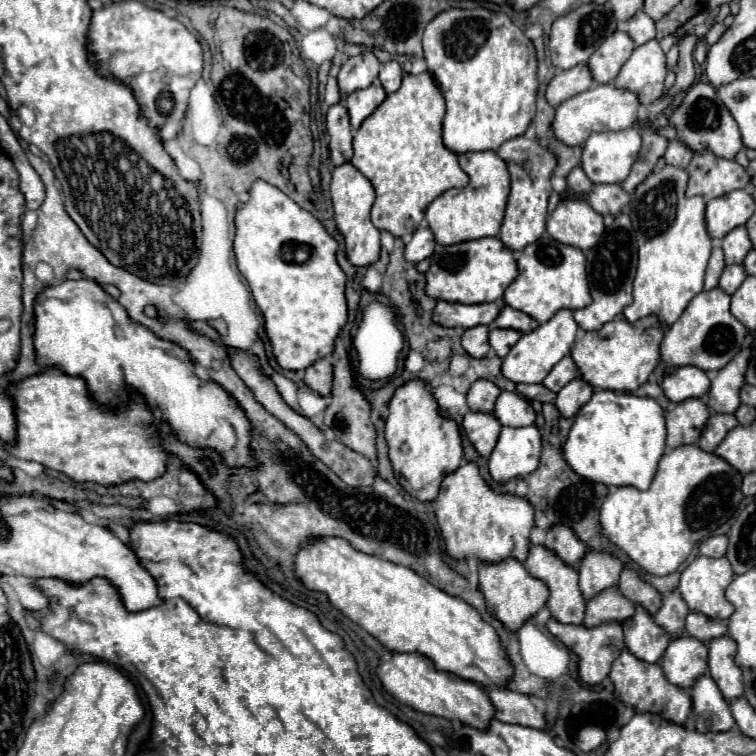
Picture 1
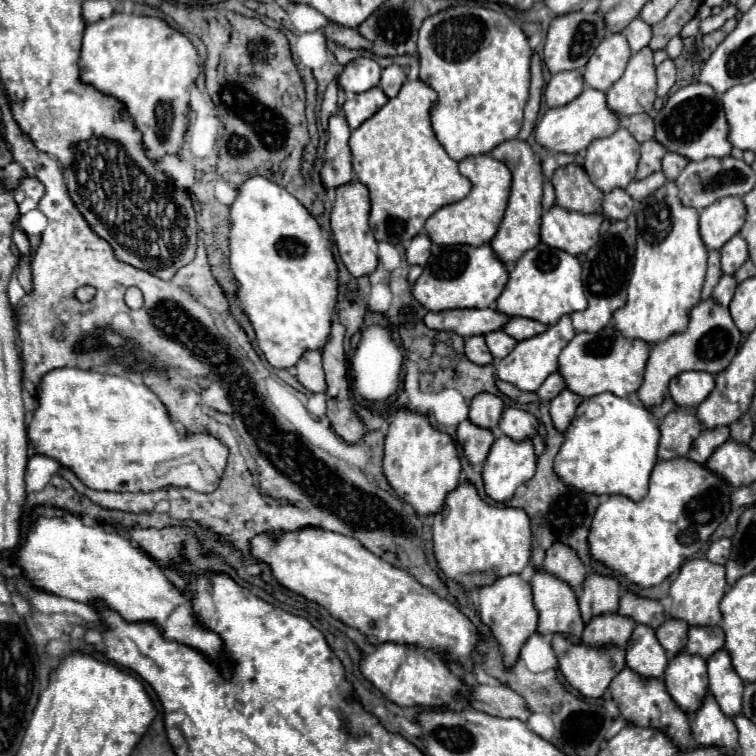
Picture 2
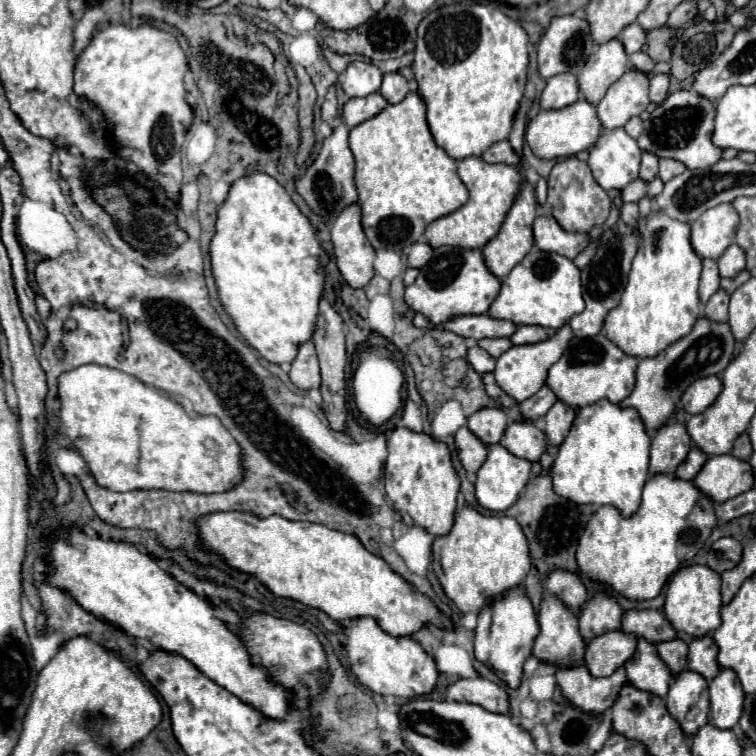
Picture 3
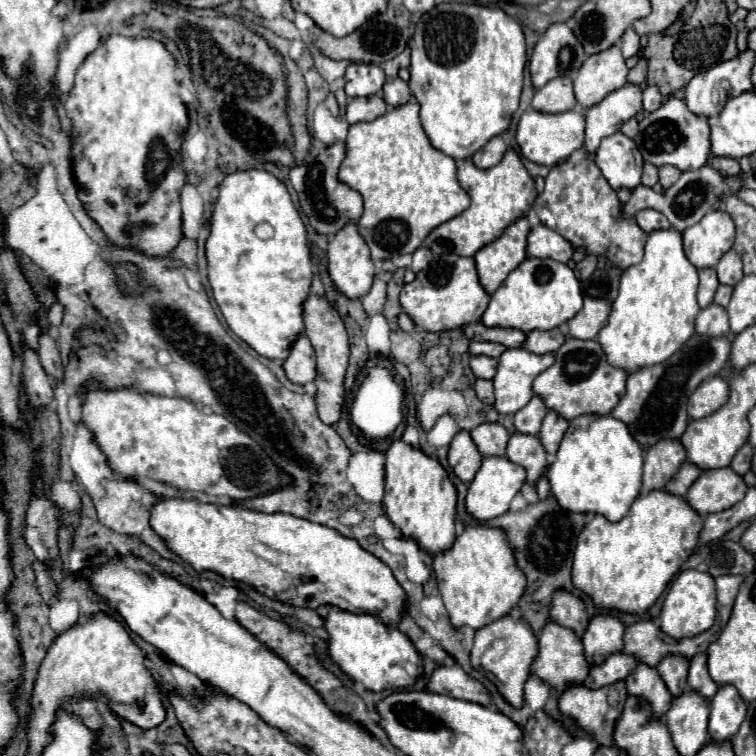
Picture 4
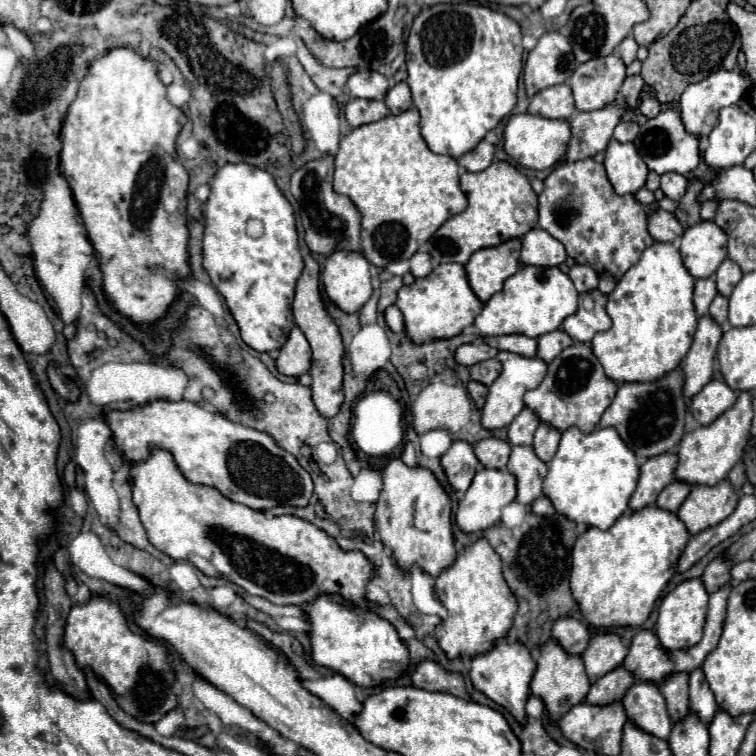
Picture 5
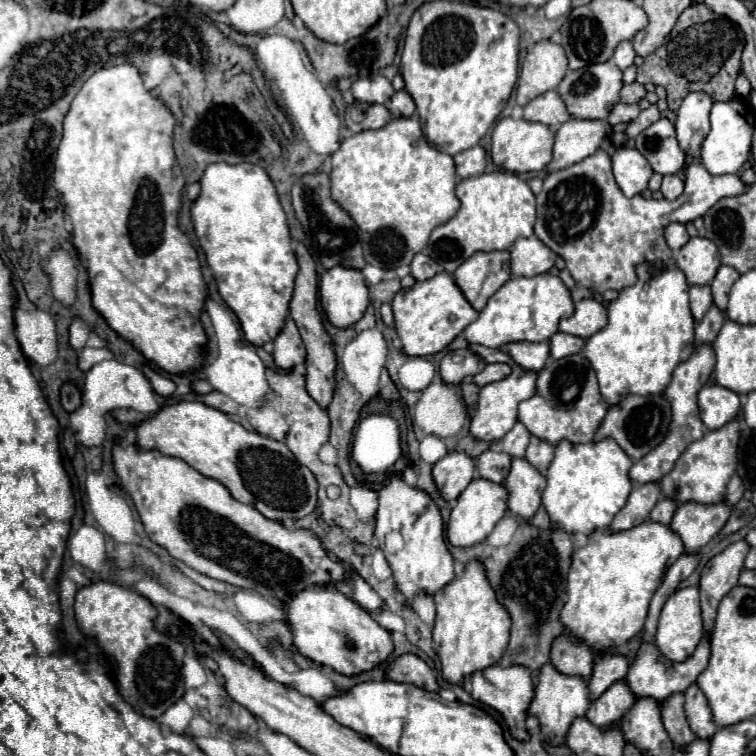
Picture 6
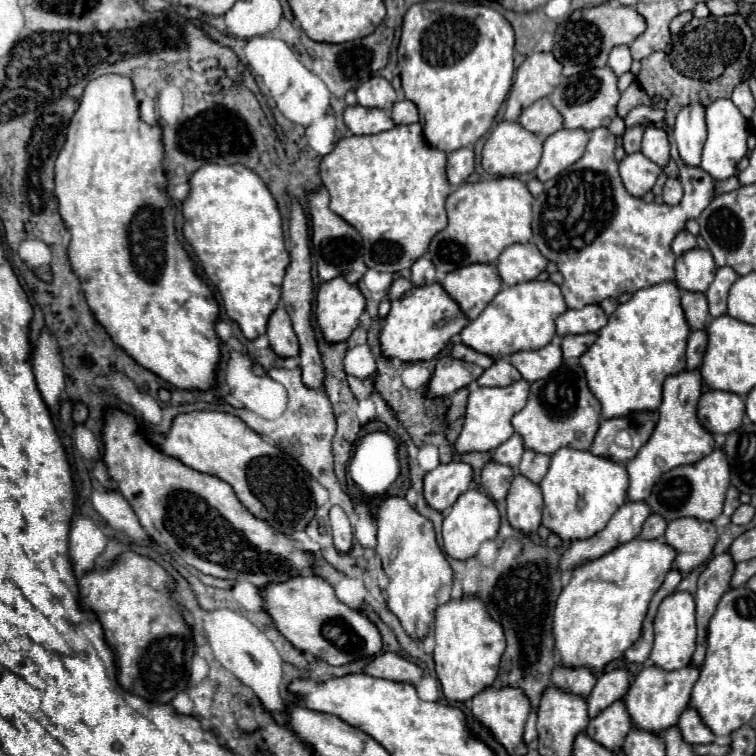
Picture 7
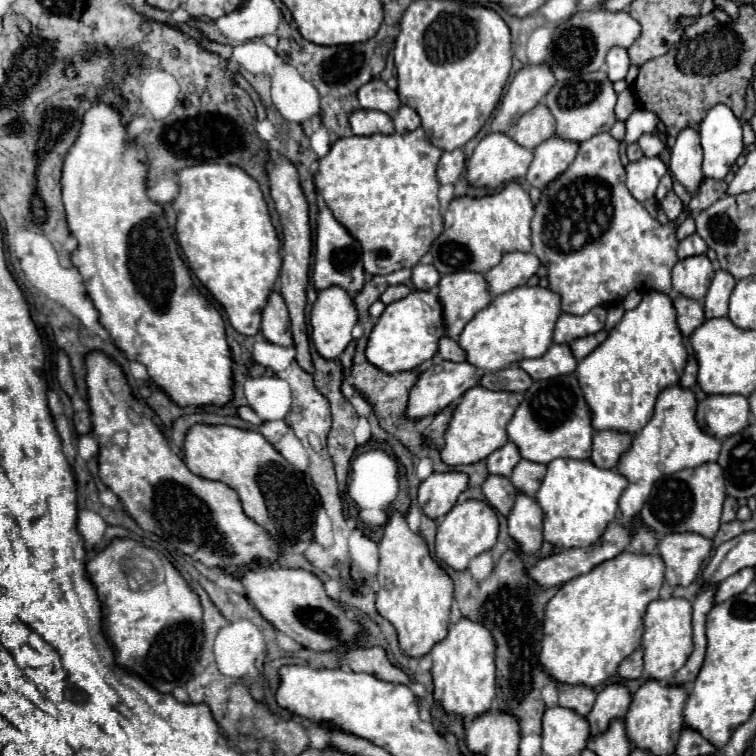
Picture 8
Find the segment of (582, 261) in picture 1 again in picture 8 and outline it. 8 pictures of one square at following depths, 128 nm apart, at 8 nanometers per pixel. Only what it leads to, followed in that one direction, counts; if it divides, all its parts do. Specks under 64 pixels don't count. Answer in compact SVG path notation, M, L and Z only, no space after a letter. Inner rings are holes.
M520 286L496 296L460 334L458 344L466 350L468 362L486 370L502 370L524 358L542 356L554 334L554 324L562 314L562 300L556 292L542 286Z

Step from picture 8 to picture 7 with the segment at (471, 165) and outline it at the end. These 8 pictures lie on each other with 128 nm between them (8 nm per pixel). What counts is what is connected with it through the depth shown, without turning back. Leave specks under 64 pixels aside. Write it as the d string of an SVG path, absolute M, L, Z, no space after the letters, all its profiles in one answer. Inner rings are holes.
M500 122L482 150L482 166L488 174L516 176L534 172L542 158L542 138L518 122Z

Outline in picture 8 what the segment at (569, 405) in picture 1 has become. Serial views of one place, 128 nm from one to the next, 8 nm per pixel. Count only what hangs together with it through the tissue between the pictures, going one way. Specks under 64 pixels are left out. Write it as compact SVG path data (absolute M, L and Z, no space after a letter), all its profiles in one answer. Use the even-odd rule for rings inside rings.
M520 460L510 476L512 484L528 494L528 496L534 496L540 488L540 480L544 478L544 472L546 472L546 466L544 464L536 464L536 462L530 462L530 460Z

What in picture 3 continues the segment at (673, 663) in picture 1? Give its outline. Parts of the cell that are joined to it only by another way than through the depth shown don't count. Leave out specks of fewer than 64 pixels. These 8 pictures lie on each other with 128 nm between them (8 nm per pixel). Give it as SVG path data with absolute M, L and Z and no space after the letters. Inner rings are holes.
M694 670L680 672L672 678L664 702L668 706L668 712L680 722L682 730L688 736L694 736L696 728L708 722L708 680Z

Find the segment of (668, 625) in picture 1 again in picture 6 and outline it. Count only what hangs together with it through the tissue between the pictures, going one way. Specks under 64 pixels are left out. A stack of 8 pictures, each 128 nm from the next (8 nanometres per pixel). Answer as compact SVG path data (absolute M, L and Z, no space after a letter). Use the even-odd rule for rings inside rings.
M676 692L670 698L664 700L662 704L662 722L666 732L670 734L674 746L680 744L688 744L688 740L692 740L692 730L688 726L686 714L684 714L684 694Z

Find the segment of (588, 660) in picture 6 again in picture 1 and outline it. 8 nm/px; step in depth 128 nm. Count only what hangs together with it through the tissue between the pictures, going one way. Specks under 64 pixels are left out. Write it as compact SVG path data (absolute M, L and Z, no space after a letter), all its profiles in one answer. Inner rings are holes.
M554 524L546 530L546 548L550 548L556 556L560 556L566 564L576 566L586 552L586 544L576 536L570 526Z

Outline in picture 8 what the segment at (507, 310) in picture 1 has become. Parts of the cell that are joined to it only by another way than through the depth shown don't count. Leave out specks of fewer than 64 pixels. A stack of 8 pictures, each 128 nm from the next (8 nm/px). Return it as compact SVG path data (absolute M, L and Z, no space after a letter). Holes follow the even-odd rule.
M600 330L596 334L590 334L590 336L584 336L584 338L576 338L572 344L570 344L570 350L574 354L576 360L582 360L584 356L588 356L588 352L592 352L598 344L602 344L606 340L606 332Z

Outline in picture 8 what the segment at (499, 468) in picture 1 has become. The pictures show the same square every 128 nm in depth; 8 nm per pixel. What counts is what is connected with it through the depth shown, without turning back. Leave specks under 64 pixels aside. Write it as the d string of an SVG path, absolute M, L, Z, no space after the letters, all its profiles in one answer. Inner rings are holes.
M464 500L462 504L456 504L440 522L436 534L436 556L454 570L466 570L474 556L490 550L496 544L496 536L498 536L498 516L494 508L480 500Z

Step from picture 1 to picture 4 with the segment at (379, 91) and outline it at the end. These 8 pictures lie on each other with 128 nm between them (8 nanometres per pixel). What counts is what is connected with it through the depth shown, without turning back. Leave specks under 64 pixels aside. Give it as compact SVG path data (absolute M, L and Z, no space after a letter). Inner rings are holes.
M380 94L366 96L366 98L352 98L346 108L346 120L348 124L364 122L364 120L376 120L388 110L388 104Z

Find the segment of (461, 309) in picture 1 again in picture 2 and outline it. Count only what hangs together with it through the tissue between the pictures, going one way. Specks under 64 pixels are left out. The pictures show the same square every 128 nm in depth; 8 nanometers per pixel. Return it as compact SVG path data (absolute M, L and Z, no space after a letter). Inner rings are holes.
M464 308L464 310L444 310L444 312L428 312L424 316L424 324L432 330L448 330L460 336L488 334L500 330L508 320L506 314L494 308Z

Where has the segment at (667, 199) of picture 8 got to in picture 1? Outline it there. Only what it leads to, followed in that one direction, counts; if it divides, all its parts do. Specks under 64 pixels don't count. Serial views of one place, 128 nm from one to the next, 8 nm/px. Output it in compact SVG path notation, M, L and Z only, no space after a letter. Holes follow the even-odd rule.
M672 140L672 142L668 142L668 148L666 148L666 154L664 154L664 160L666 160L668 164L672 164L672 166L686 168L686 166L690 164L692 156L694 156L692 150L690 150L684 142L680 142L680 140Z

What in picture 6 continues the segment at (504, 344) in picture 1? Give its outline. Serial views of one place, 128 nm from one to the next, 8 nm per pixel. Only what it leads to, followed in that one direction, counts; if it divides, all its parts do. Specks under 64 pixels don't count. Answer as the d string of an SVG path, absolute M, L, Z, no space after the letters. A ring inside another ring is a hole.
M464 348L464 350L448 352L442 358L440 374L448 384L458 384L458 382L462 382L462 378L474 376L476 372L484 370L484 366L486 366L486 362L476 352L472 352L470 348Z

